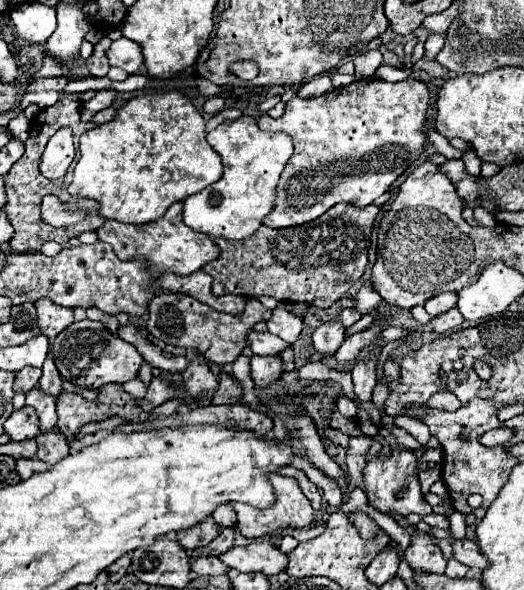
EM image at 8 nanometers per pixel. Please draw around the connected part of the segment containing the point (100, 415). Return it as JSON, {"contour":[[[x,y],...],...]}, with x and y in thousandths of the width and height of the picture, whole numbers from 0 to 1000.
{"contour":[[[212,649],[212,653],[197,653],[185,659],[189,669],[185,676],[177,680],[166,680],[162,673],[155,673],[151,666],[139,666],[139,663],[120,663],[113,666],[109,673],[109,703],[113,703],[113,714],[109,714],[109,724],[113,731],[124,737],[124,741],[135,741],[135,737],[147,737],[151,727],[162,720],[162,717],[174,717],[174,714],[197,714],[204,707],[231,707],[231,710],[242,710],[242,714],[269,714],[269,703],[273,703],[273,693],[265,686],[265,676],[258,676],[250,666],[242,666],[235,659],[235,653],[227,649]]]}

